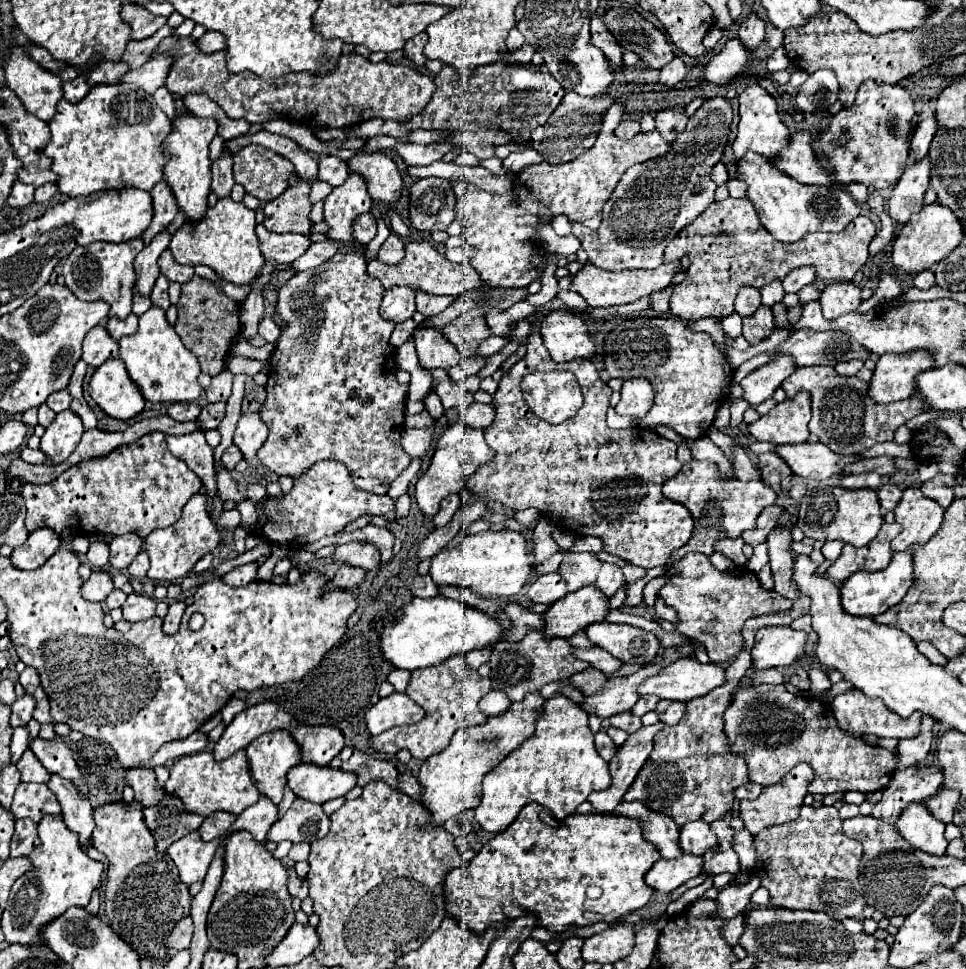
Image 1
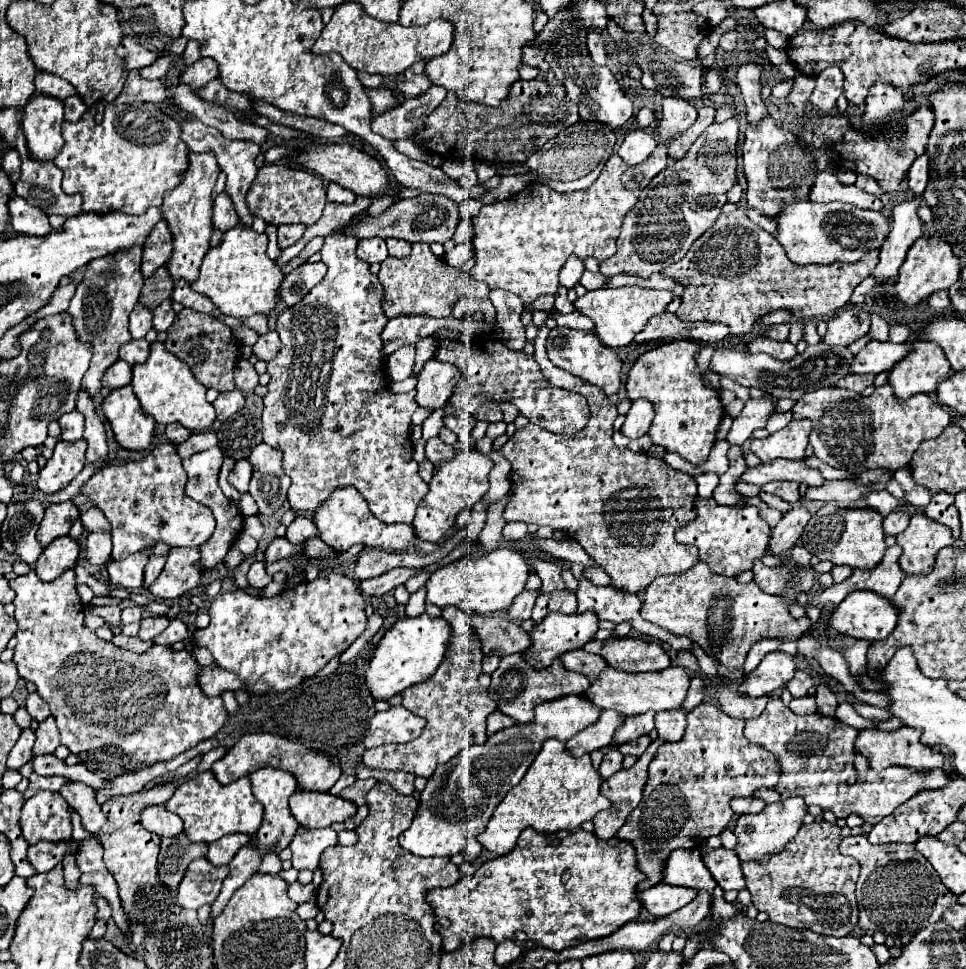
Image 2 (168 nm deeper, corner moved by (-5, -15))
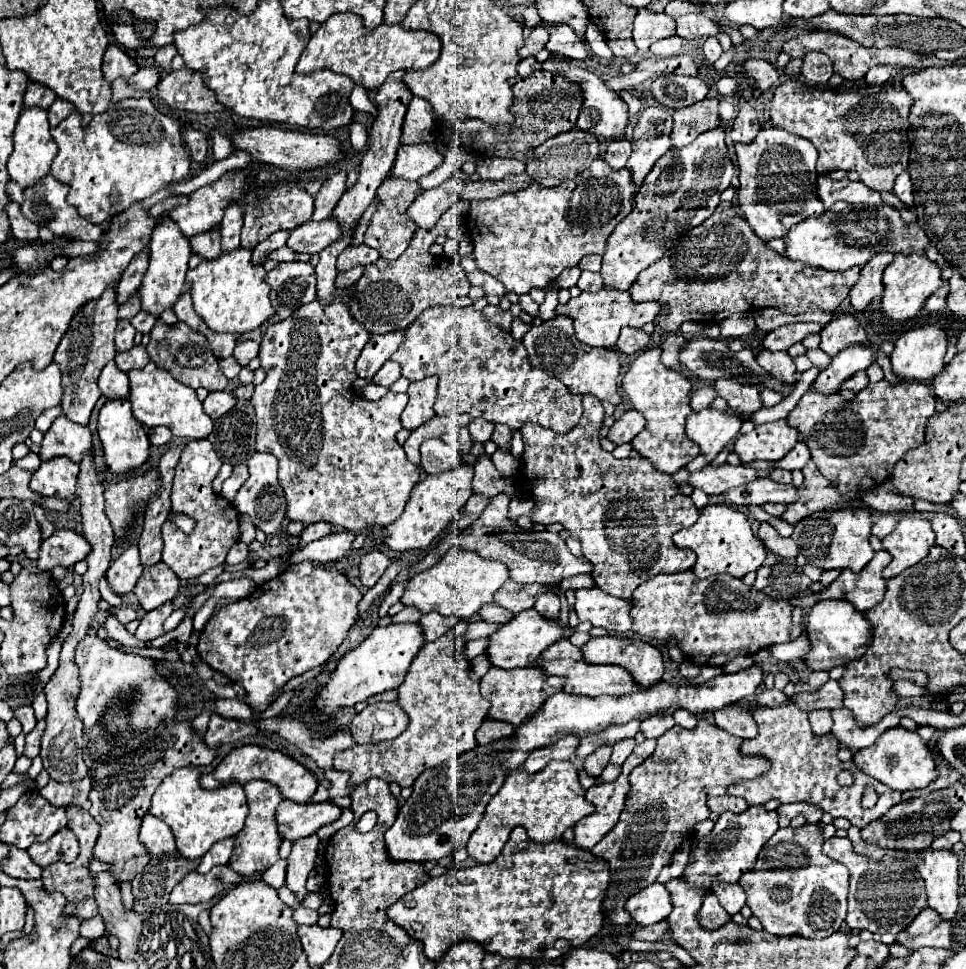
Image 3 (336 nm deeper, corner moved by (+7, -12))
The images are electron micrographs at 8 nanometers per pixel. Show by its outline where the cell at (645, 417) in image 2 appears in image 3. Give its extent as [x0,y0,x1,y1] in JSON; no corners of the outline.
[607,409,645,445]

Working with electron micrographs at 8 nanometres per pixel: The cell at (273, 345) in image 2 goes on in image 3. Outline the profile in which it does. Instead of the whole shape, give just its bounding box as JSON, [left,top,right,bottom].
[233,341,259,367]

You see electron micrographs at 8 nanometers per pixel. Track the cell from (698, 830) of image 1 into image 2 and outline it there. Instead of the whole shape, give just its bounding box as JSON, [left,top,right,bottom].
[701,848,745,890]

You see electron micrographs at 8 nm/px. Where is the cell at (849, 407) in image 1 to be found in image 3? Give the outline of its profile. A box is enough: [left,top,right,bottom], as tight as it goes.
[787,379,935,495]

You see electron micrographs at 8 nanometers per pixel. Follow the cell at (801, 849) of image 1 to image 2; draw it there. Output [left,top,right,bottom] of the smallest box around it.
[741,822,859,936]

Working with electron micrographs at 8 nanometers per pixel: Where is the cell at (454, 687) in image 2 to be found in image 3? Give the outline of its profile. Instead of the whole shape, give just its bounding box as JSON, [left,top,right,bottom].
[333,621,489,787]

